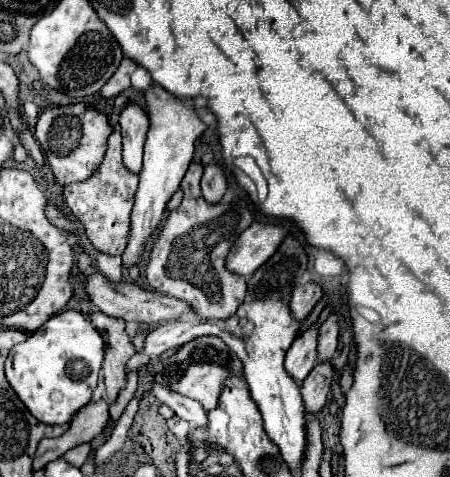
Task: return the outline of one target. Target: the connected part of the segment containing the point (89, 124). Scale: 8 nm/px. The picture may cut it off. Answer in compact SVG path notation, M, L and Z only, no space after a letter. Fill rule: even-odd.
M81 102L45 108L39 114L35 126L35 136L41 146L41 152L45 154L45 160L51 166L51 172L55 176L55 182L61 188L87 180L99 168L107 152L107 140L111 132L113 126L109 124L107 116L95 110L91 104L81 104Z

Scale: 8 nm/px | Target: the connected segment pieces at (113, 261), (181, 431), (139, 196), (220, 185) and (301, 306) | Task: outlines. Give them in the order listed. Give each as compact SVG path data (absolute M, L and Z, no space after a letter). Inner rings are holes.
M99 254L99 258L97 258L97 268L99 268L99 272L101 272L107 280L111 280L111 282L123 282L121 258L119 258L119 256Z
M179 416L169 418L169 420L167 420L167 426L169 426L169 430L171 430L177 438L185 438L185 436L189 434L189 424L187 424L183 418L179 418Z
M151 84L145 90L145 102L147 102L147 114L149 114L151 128L149 128L147 140L145 140L145 158L143 158L143 168L139 174L139 190L135 194L135 206L131 212L131 236L129 236L127 250L123 254L125 268L137 264L143 244L157 228L157 224L165 212L165 204L169 202L173 192L179 188L179 184L187 172L187 166L193 160L197 138L207 130L205 122L195 112L193 100L183 102L177 96L163 90L161 86Z
M207 164L201 180L201 190L207 202L219 202L227 190L227 176L219 164Z
M307 282L307 284L295 286L293 296L291 296L291 304L289 304L293 316L297 320L305 320L321 296L323 296L323 288L319 282Z

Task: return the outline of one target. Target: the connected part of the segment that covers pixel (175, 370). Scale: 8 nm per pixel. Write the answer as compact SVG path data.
M199 336L199 338L183 344L167 360L157 358L157 360L149 362L149 366L155 370L155 380L161 386L167 386L173 392L179 392L187 398L199 400L199 404L203 404L205 410L213 410L217 406L217 398L223 388L223 380L229 374L243 374L243 364L237 358L237 354L231 348L227 348L227 344L223 344L223 340L219 340L215 336Z

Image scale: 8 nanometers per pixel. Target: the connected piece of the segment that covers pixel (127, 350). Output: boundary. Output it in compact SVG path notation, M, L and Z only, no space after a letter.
M93 312L91 322L105 340L103 370L107 384L107 402L115 404L119 392L127 386L127 360L135 354L135 346L125 332L123 320L111 318L103 312Z

